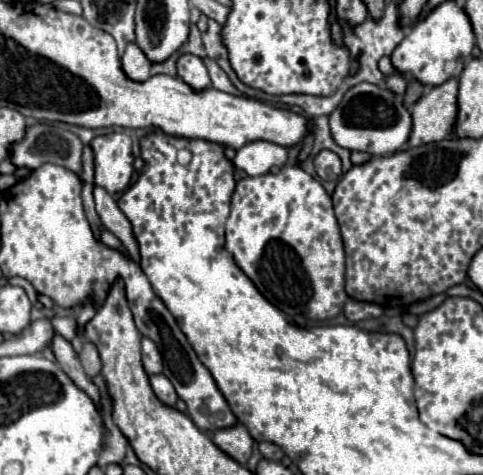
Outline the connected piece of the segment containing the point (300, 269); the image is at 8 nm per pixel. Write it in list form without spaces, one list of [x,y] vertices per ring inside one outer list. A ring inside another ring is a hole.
[[[285,165],[275,175],[267,173],[259,177],[245,177],[237,183],[231,199],[231,215],[225,225],[225,247],[261,295],[283,313],[291,317],[303,315],[311,321],[325,321],[343,311],[347,301],[345,251],[331,197],[325,187],[301,167]]]

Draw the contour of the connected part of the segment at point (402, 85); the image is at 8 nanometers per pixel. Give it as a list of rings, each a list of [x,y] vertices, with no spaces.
[[[391,75],[391,77],[387,79],[387,87],[389,87],[393,93],[403,95],[405,89],[407,89],[407,81],[405,81],[403,75]]]

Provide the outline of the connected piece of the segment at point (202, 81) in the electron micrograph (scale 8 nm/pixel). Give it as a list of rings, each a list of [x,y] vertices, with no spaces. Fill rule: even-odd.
[[[183,55],[183,57],[179,57],[179,61],[177,61],[177,73],[179,73],[179,77],[193,91],[205,91],[207,87],[211,87],[211,79],[209,79],[207,67],[195,55]]]

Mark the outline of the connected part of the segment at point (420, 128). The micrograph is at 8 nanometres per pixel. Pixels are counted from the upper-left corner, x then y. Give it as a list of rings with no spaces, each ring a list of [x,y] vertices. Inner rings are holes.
[[[449,79],[437,87],[431,87],[429,93],[425,93],[415,105],[413,105],[413,131],[409,137],[409,147],[419,147],[425,143],[433,143],[433,141],[441,141],[445,139],[455,125],[457,119],[457,87],[459,81],[457,79]]]

